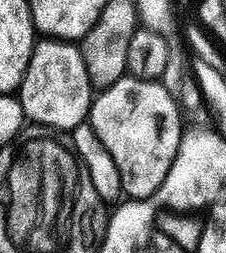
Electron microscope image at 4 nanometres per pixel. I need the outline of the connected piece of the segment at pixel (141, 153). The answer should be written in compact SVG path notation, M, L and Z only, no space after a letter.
M129 74L121 76L91 99L88 122L96 130L96 138L104 142L104 150L112 154L116 170L120 170L123 193L131 200L156 194L184 138L184 117L168 90L156 80L140 80Z

